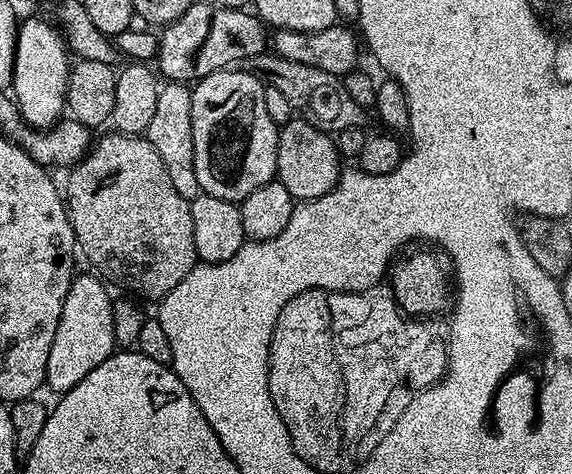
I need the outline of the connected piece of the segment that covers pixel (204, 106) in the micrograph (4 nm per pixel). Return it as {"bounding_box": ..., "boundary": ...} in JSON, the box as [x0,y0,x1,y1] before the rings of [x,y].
{"bounding_box":[192,69,280,201],"boundary":[[[225,69],[210,73],[204,79],[199,80],[192,87],[192,124],[194,125],[194,173],[198,173],[198,185],[201,192],[205,195],[213,195],[214,197],[222,197],[233,201],[243,201],[250,193],[254,193],[254,189],[258,189],[262,185],[273,182],[276,174],[276,154],[278,153],[278,137],[280,132],[278,124],[270,121],[270,113],[266,113],[266,101],[264,100],[265,84],[262,82],[259,74],[253,73],[251,70],[238,71],[240,69]]]}

